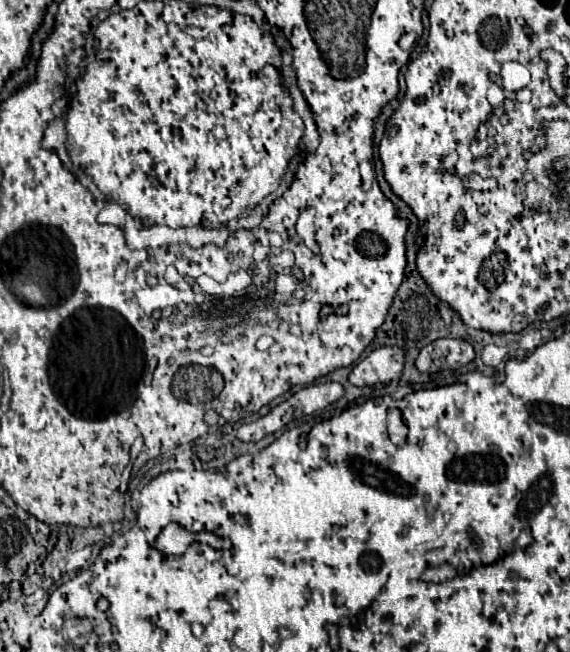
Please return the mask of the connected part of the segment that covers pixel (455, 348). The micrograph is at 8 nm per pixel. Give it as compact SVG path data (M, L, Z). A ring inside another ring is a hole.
M441 338L439 342L427 344L419 352L415 366L423 374L435 374L441 370L457 370L461 366L467 366L473 358L475 352L465 340Z

